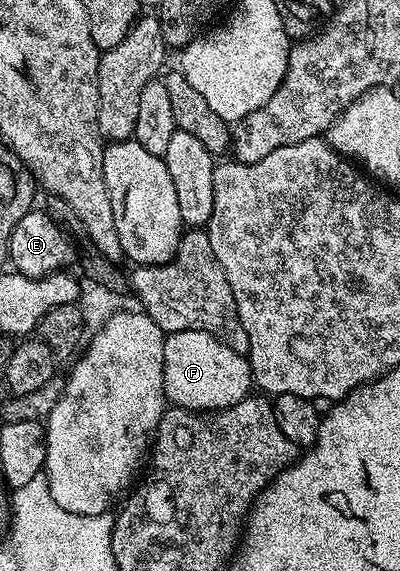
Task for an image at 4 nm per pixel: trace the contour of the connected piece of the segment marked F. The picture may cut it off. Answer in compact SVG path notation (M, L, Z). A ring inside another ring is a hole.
M205 331L166 334L163 395L174 408L210 411L241 403L252 392L250 360Z

